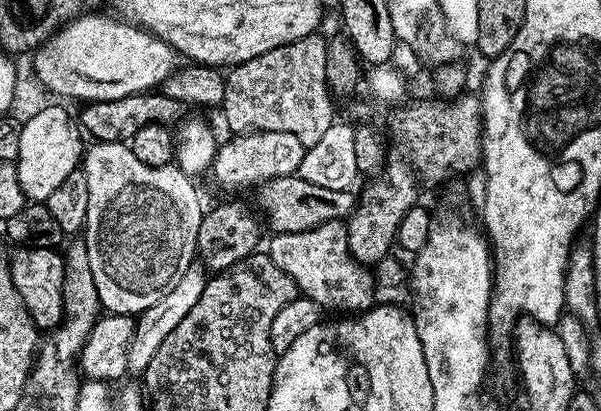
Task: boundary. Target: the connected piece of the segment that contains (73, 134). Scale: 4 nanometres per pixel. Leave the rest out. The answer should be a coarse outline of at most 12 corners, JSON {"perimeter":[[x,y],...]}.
{"perimeter":[[61,106],[22,123],[20,188],[45,202],[85,152]]}

